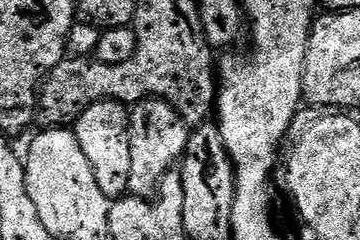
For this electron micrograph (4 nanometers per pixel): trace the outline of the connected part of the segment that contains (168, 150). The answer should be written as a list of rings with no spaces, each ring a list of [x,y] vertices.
[[[144,99],[141,103],[133,104],[130,111],[130,148],[132,149],[132,177],[128,177],[130,186],[129,194],[135,199],[149,200],[159,194],[158,186],[162,183],[162,178],[170,170],[179,166],[180,160],[185,156],[186,146],[190,140],[192,128],[190,124],[176,113],[176,109],[171,103],[165,103],[163,99]]]

